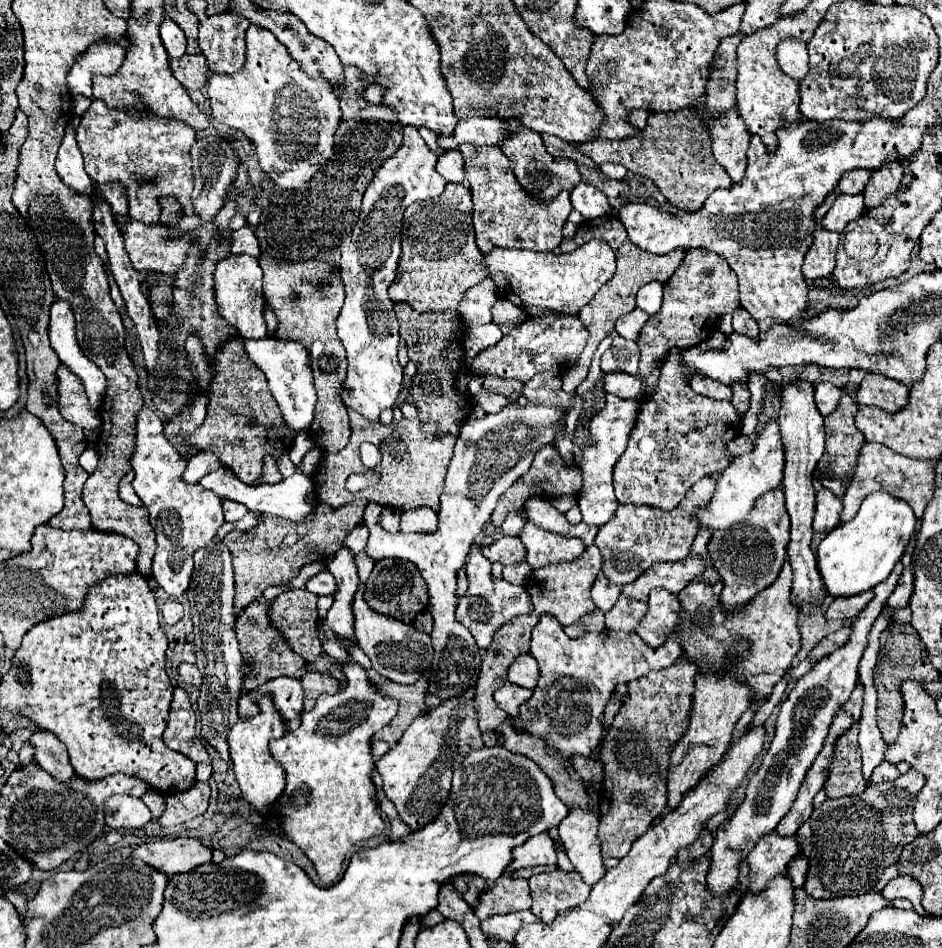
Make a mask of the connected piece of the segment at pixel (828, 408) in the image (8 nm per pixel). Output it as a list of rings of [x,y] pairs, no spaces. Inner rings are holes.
[[[822,382],[816,386],[816,406],[822,416],[828,416],[830,412],[836,410],[840,400],[840,388],[836,388],[830,382]]]

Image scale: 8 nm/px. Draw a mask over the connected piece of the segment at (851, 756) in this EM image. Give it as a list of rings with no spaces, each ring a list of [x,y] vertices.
[[[850,728],[836,742],[836,756],[832,762],[832,772],[828,776],[828,784],[824,784],[824,790],[826,790],[828,798],[856,796],[866,790],[866,782],[862,778],[858,728]]]

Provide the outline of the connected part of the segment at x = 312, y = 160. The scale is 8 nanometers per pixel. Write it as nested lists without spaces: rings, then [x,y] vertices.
[[[250,26],[246,30],[244,66],[234,74],[212,74],[208,100],[218,122],[250,138],[262,170],[284,190],[300,188],[312,180],[334,154],[334,132],[342,114],[334,86],[322,76],[308,76],[266,28]]]

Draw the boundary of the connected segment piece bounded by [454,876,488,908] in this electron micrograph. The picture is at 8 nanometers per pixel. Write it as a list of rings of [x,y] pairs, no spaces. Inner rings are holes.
[[[460,876],[460,880],[454,882],[454,888],[460,892],[460,896],[468,902],[470,908],[476,908],[480,892],[486,890],[486,882],[480,880],[478,876]]]

